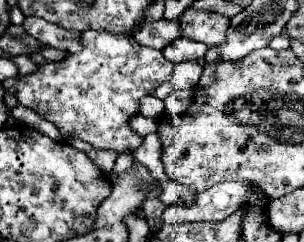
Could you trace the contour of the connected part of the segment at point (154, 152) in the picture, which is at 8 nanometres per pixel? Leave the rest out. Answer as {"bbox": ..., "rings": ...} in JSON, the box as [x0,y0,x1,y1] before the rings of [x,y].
{"bbox":[132,132,168,182],"rings":[[[154,132],[154,134],[148,134],[148,136],[144,138],[142,148],[134,150],[136,154],[132,154],[132,156],[134,156],[138,162],[144,162],[144,164],[148,164],[148,166],[154,166],[154,172],[152,172],[152,174],[156,174],[158,182],[166,182],[166,180],[168,180],[168,174],[164,172],[164,164],[160,162],[160,150],[162,150],[162,140],[160,140],[158,132]]]}

